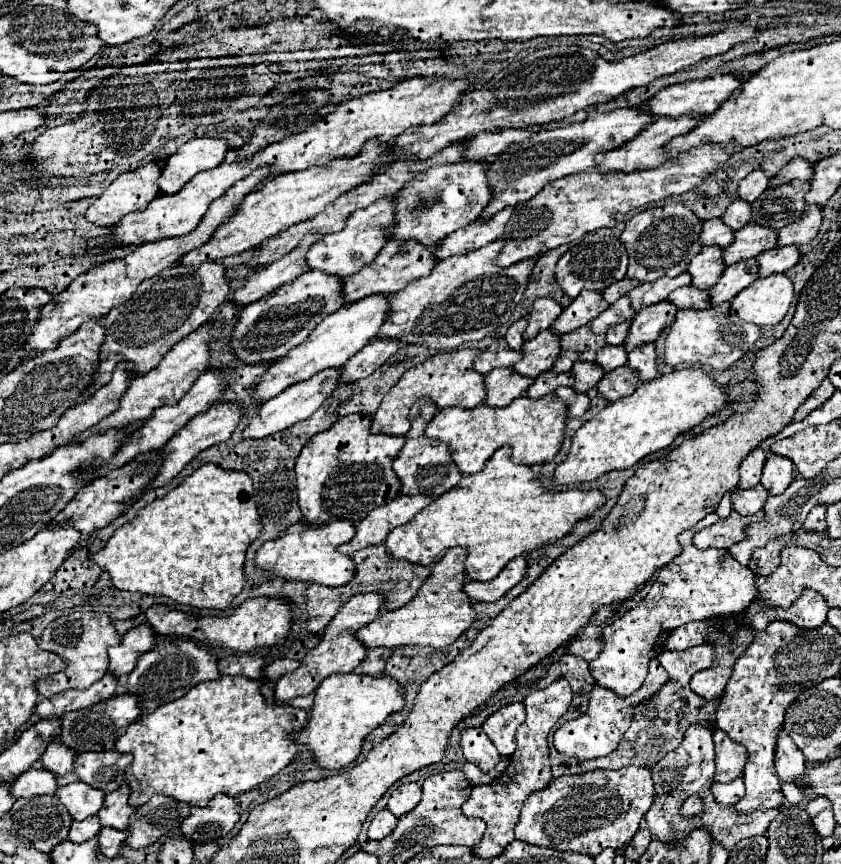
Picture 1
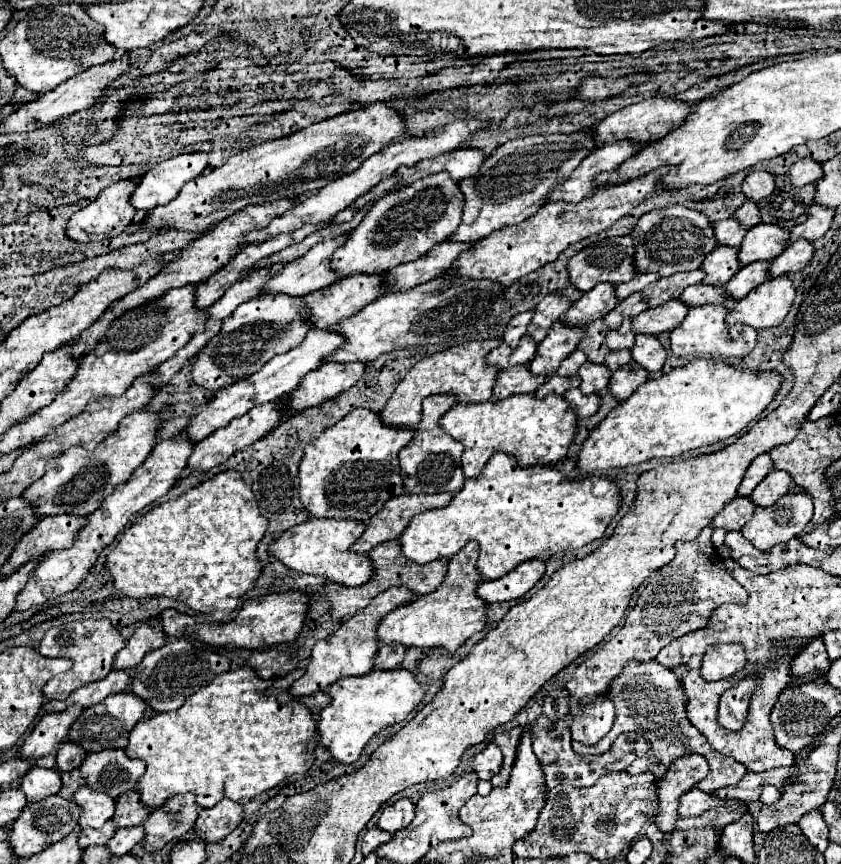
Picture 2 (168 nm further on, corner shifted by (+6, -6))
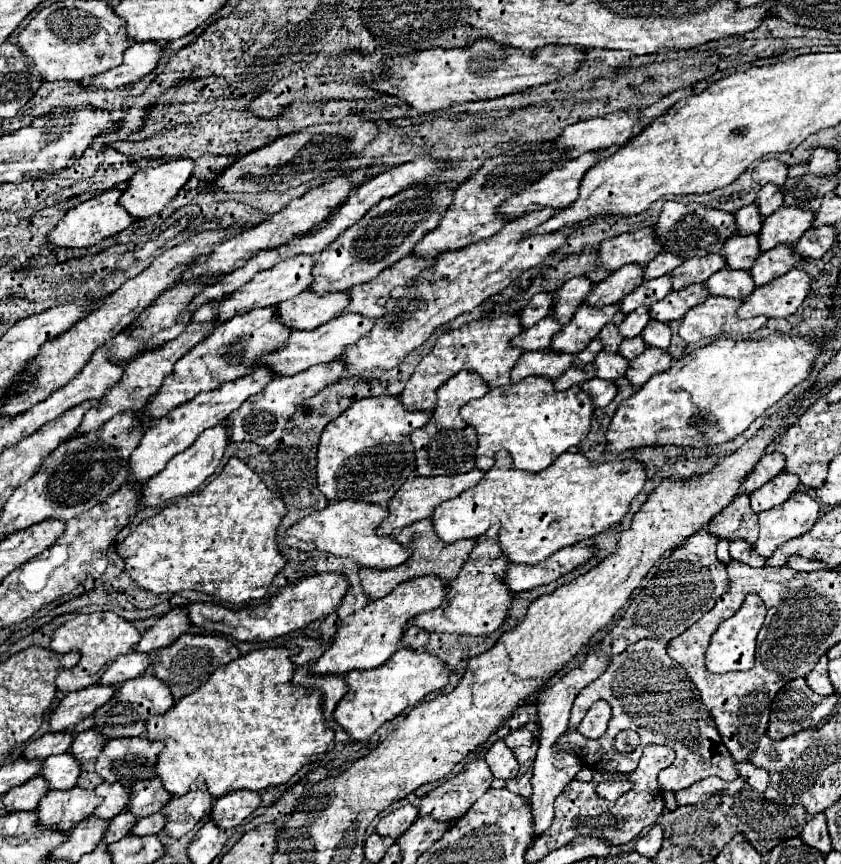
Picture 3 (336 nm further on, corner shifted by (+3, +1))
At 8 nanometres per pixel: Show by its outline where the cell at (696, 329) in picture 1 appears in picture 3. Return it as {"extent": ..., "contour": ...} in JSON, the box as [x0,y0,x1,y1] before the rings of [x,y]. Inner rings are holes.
{"extent":[679,296,767,342],"contour":[[[709,296],[703,304],[691,308],[685,314],[679,336],[685,342],[699,342],[703,338],[723,338],[731,334],[747,336],[759,330],[767,322],[767,318],[757,316],[751,320],[741,320],[737,316],[737,308],[741,304],[741,300]]]}

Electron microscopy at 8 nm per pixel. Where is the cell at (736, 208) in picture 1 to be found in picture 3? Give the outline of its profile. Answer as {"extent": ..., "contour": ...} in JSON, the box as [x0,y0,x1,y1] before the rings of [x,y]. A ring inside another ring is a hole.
{"extent":[757,186,783,216],"contour":[[[763,186],[757,198],[757,206],[763,216],[777,212],[783,206],[783,192],[779,186]]]}

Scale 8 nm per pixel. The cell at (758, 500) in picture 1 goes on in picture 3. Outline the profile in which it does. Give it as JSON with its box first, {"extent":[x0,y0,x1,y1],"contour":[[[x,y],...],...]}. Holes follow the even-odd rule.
{"extent":[707,494,759,544],"contour":[[[747,494],[735,496],[733,502],[709,522],[707,530],[719,540],[729,540],[729,542],[747,540],[749,544],[755,544],[759,522],[757,514],[749,506],[749,496]]]}

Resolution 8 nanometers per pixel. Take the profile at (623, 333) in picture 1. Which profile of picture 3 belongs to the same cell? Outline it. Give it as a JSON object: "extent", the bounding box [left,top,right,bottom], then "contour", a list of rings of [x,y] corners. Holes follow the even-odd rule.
{"extent":[619,308,651,338],"contour":[[[639,308],[631,314],[625,316],[625,320],[621,322],[619,326],[619,332],[625,336],[625,338],[633,338],[633,336],[639,336],[643,332],[643,328],[647,326],[647,322],[651,320],[649,316],[649,308]]]}

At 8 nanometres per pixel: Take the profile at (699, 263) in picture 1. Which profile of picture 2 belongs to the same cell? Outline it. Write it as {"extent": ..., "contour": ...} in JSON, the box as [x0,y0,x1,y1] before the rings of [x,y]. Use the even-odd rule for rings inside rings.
{"extent":[700,245,740,287],"contour":[[[718,245],[712,253],[708,253],[700,267],[704,271],[702,283],[714,285],[714,287],[726,285],[730,281],[730,277],[740,269],[736,255],[738,255],[738,249],[722,247],[722,245]]]}

